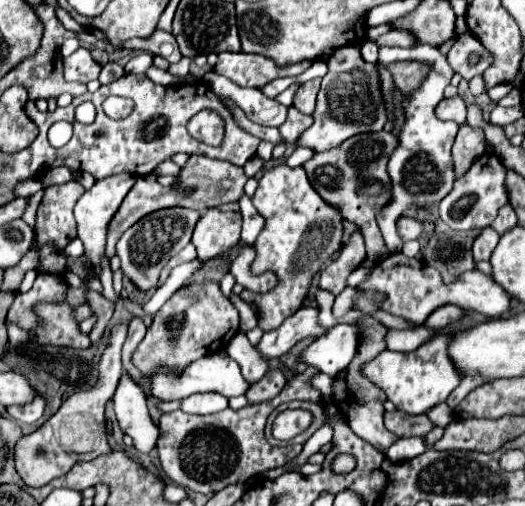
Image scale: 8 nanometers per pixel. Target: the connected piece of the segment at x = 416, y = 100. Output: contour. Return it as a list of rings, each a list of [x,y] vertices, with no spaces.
[[[419,43],[409,49],[403,49],[403,47],[381,47],[379,49],[379,63],[393,63],[393,61],[407,61],[407,59],[429,63],[431,71],[425,83],[421,85],[421,89],[405,99],[407,121],[399,133],[397,151],[391,155],[389,165],[387,165],[387,171],[393,181],[393,203],[389,203],[389,207],[385,207],[381,215],[377,215],[377,221],[379,221],[379,227],[385,235],[385,243],[391,253],[399,253],[403,247],[401,237],[395,229],[397,217],[401,217],[411,203],[415,205],[439,203],[451,191],[453,187],[451,139],[455,139],[457,127],[459,127],[453,121],[441,121],[435,117],[435,105],[443,99],[443,87],[447,87],[453,77],[453,69],[449,67],[445,55],[441,55],[437,47],[427,45],[427,43]]]

